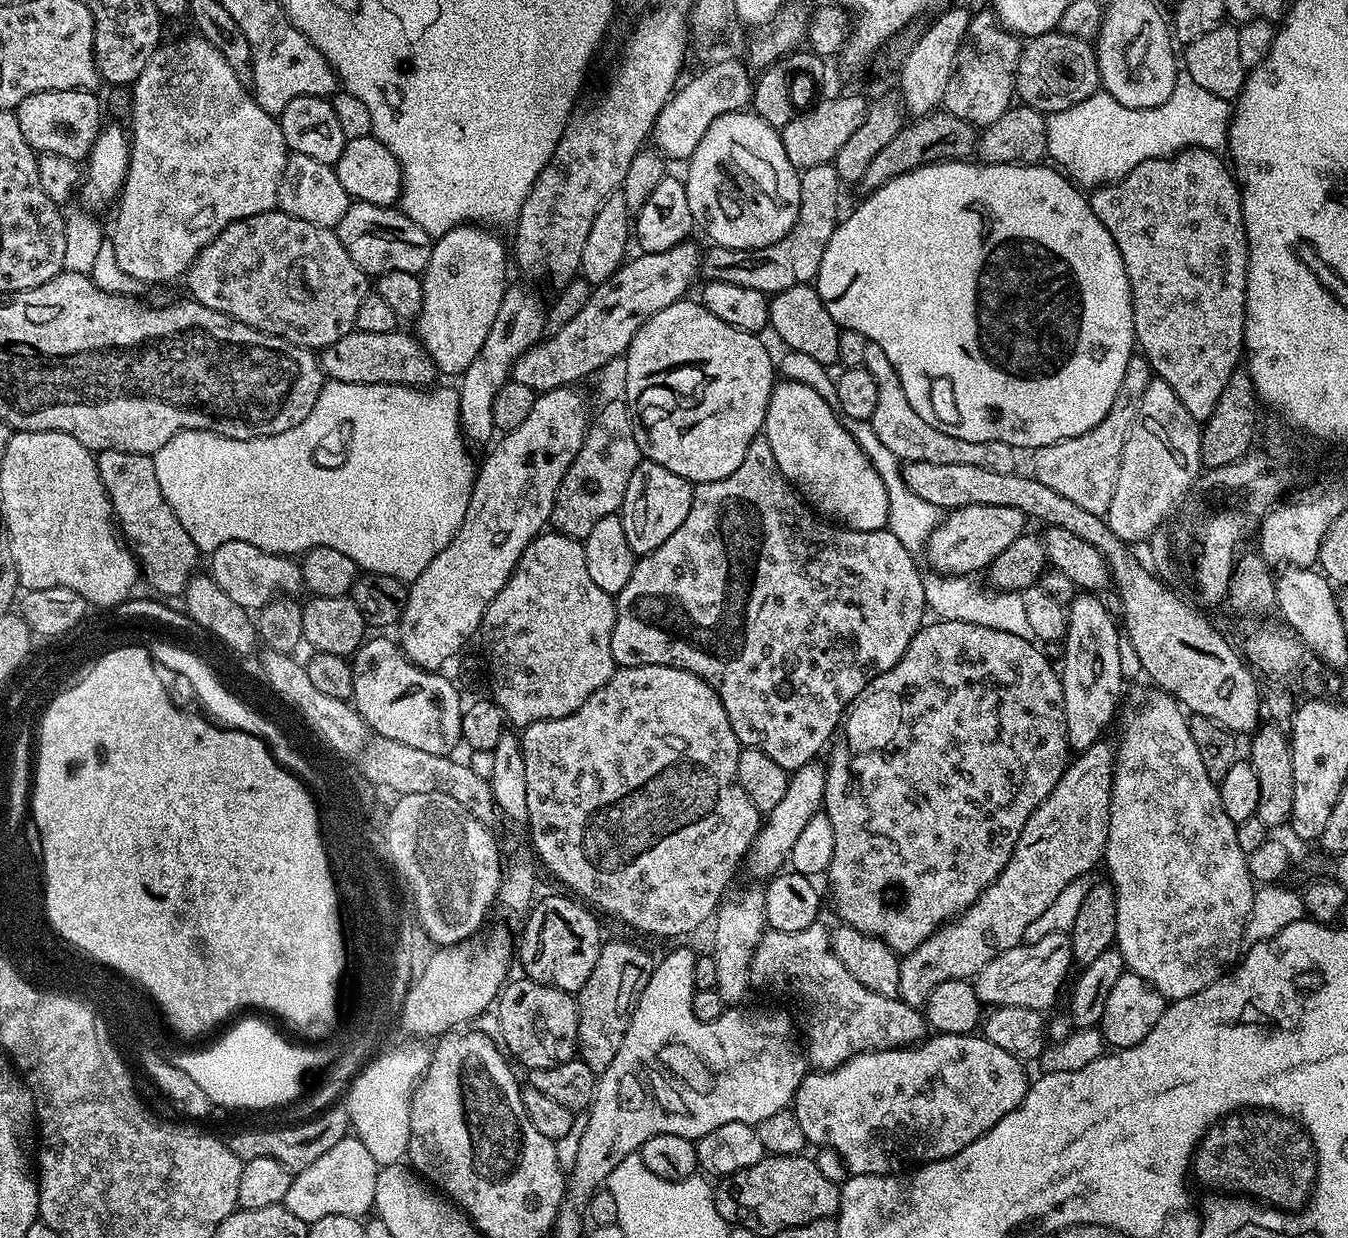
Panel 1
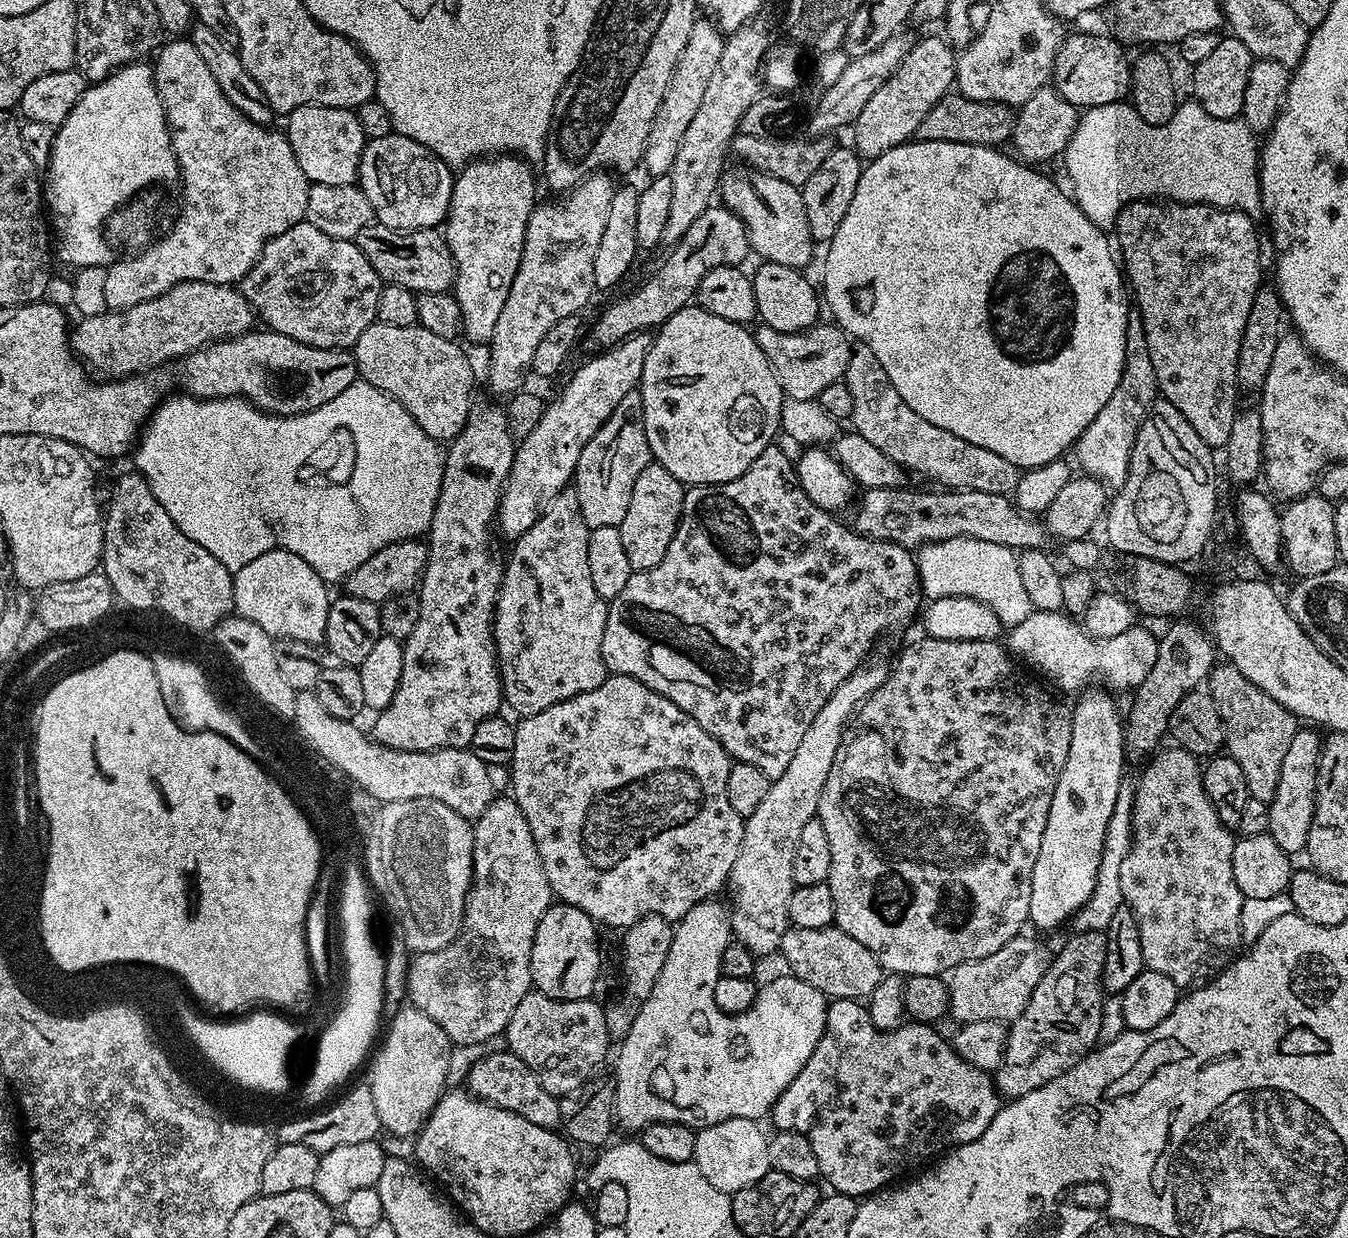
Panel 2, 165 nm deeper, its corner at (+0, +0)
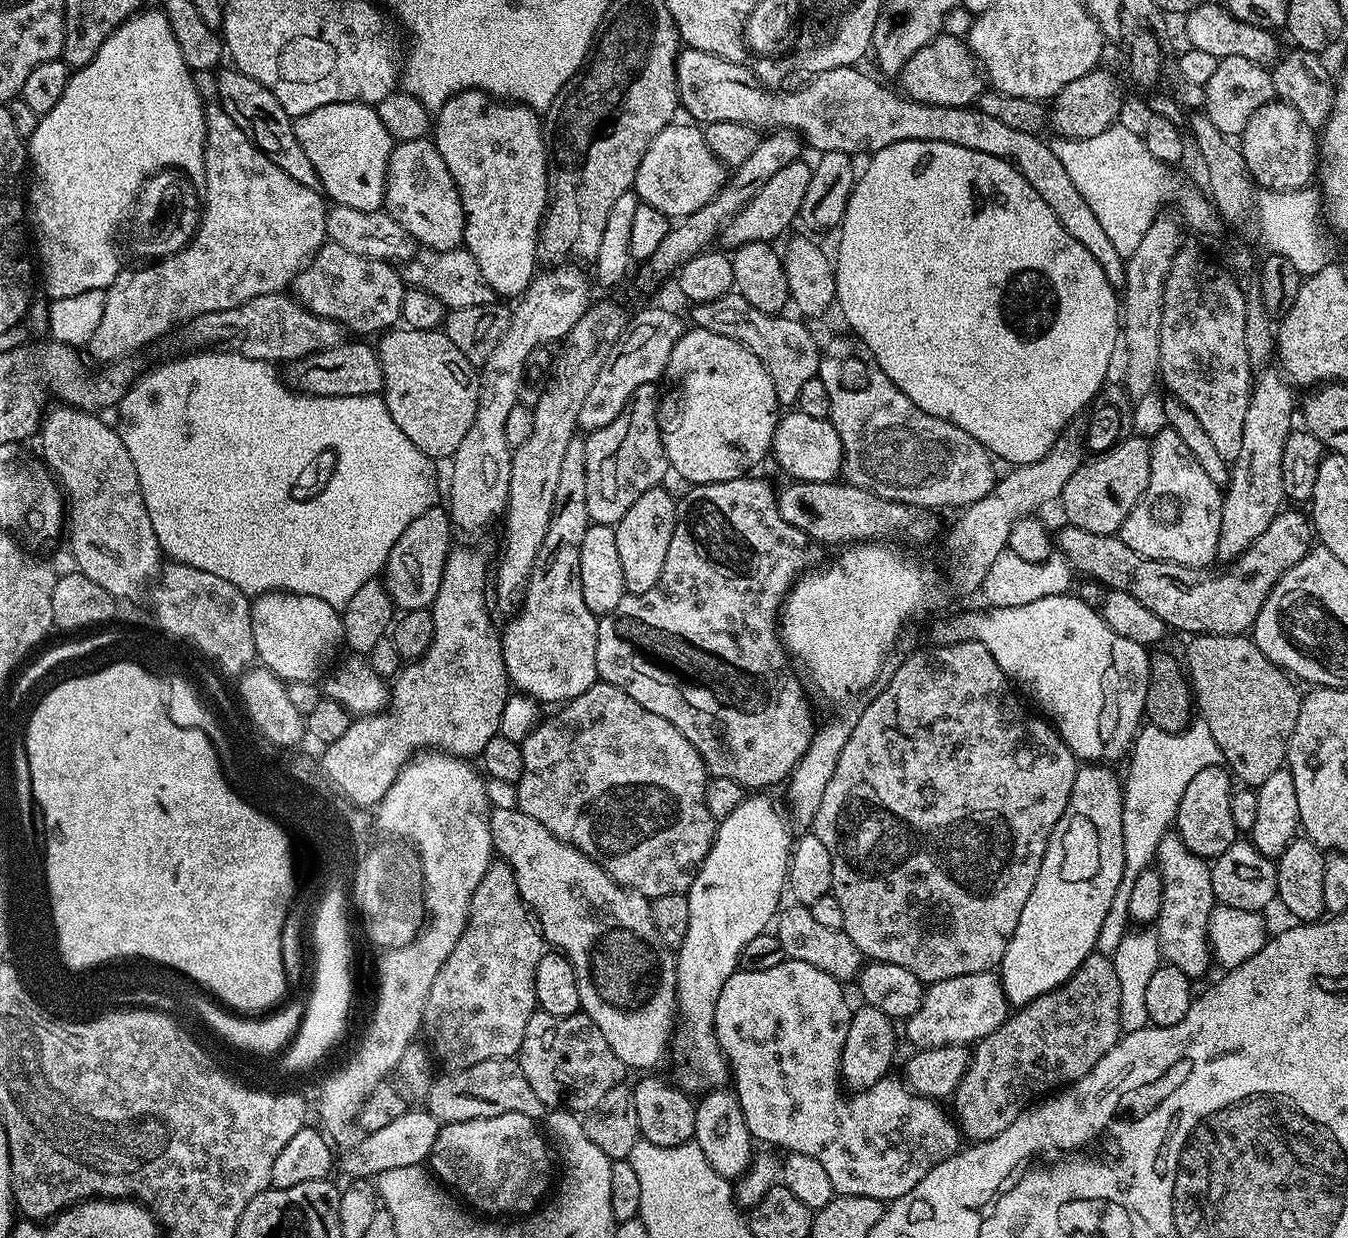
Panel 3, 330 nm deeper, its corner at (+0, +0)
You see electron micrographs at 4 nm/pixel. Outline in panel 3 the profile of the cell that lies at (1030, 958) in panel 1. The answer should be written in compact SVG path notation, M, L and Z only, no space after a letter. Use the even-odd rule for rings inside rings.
M995 971L978 974L962 974L958 978L946 978L927 985L922 998L922 1006L918 1006L918 1014L909 1016L906 1021L908 1040L917 1049L937 1048L938 1046L975 1045L986 1034L994 1034L998 1026L1002 1026L1010 1015L1010 1005L1004 993L1004 984Z

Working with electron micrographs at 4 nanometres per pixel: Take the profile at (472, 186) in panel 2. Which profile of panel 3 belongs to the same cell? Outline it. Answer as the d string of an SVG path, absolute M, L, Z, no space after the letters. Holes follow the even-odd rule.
M466 88L457 96L451 96L435 113L434 143L438 154L442 154L442 162L446 162L446 170L450 170L450 178L454 178L462 202L463 247L474 254L482 278L486 278L497 297L523 297L538 271L536 242L550 199L548 151L544 145L541 117L524 104L502 100L476 88Z

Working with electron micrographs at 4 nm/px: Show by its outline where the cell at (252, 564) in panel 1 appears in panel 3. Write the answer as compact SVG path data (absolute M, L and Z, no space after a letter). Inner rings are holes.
M283 591L264 592L251 601L251 606L254 646L259 663L271 670L279 680L288 684L316 682L333 667L337 659L336 651L342 648L344 621L337 608L330 606L330 602L322 602L322 598L306 594L296 596L293 592Z

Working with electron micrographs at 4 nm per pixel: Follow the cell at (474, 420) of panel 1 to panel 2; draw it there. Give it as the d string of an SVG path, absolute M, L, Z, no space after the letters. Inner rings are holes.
M473 403L468 411L468 421L457 436L447 445L444 453L444 473L442 486L438 494L438 502L434 506L434 518L430 522L426 533L428 546L428 561L424 567L424 574L418 585L420 605L418 606L418 622L408 639L403 641L404 657L402 658L402 674L398 686L394 690L394 698L384 708L379 709L376 721L370 728L371 739L384 748L406 750L407 752L433 752L443 748L468 748L474 738L474 730L478 730L478 722L497 715L502 708L502 685L500 683L500 669L496 663L496 646L492 643L492 615L496 608L496 596L500 593L500 579L504 577L502 556L492 549L492 532L496 519L496 510L500 506L500 496L504 493L504 483L508 480L510 466L514 462L516 444L507 426L508 414L503 407L496 404Z

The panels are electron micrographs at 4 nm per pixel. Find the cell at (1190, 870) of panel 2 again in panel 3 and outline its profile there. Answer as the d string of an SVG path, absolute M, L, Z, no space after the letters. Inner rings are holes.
M1169 834L1162 838L1162 842L1156 850L1154 864L1164 883L1162 886L1162 910L1154 925L1157 940L1160 943L1160 955L1167 963L1178 966L1178 970L1182 970L1182 974L1186 974L1189 978L1204 976L1208 972L1208 967L1214 964L1212 947L1208 941L1208 923L1213 908L1217 906L1209 861L1189 850L1179 836Z

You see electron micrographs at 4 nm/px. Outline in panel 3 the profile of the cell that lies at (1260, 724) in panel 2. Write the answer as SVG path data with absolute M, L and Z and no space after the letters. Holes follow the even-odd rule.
M1196 634L1189 640L1186 675L1199 719L1210 726L1223 763L1233 777L1255 790L1274 770L1285 767L1302 692L1295 688L1293 677L1270 662L1247 635Z

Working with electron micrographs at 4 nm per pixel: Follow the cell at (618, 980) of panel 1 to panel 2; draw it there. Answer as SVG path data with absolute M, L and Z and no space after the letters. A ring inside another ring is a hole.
M647 916L623 929L624 941L620 944L620 968L624 971L624 989L620 997L605 1007L608 1035L612 1038L623 1038L634 1026L634 1018L644 1005L644 999L654 990L658 982L658 974L662 974L662 966L666 966L666 954L670 954L672 945L673 921L661 916Z

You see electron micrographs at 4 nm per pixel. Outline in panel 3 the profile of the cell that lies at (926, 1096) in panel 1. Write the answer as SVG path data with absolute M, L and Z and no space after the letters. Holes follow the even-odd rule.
M787 958L778 966L770 966L770 970L750 970L749 972L738 970L730 974L730 978L726 978L726 986L722 986L722 994L718 994L718 1002L714 1006L716 1041L728 1062L730 1084L734 1089L736 1101L742 1106L742 1118L746 1118L746 1126L750 1130L753 1141L760 1143L761 1140L764 1143L761 1145L771 1146L773 1149L784 1148L785 1153L810 1154L810 1158L816 1159L825 1168L826 1174L830 1174L830 1182L836 1193L841 1196L861 1196L891 1202L902 1198L902 1194L910 1194L910 1190L914 1190L914 1186L918 1186L918 1182L922 1182L922 1178L926 1178L926 1174L930 1174L934 1166L938 1166L943 1160L959 1152L962 1147L962 1133L946 1108L944 1113L944 1108L940 1105L943 1103L926 1096L917 1096L900 1078L897 1080L885 1078L874 1082L874 1086L849 1095L849 1100L843 1096L845 1093L842 1091L840 1079L840 1055L853 1014L853 1009L848 1008L848 1000L844 997L844 988L845 985L830 974L826 974L826 970L818 970L818 966L810 966L810 962L798 962Z

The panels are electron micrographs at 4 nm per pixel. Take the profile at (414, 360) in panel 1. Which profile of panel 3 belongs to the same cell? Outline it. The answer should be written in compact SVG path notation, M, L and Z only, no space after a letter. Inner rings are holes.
M403 326L393 327L379 337L380 344L375 345L376 357L382 366L384 379L384 405L390 410L390 418L422 454L426 454L433 461L447 461L457 450L462 438L466 438L466 430L474 422L474 410L478 410L478 390L480 381L474 375L474 366L446 338L443 331L414 330Z

